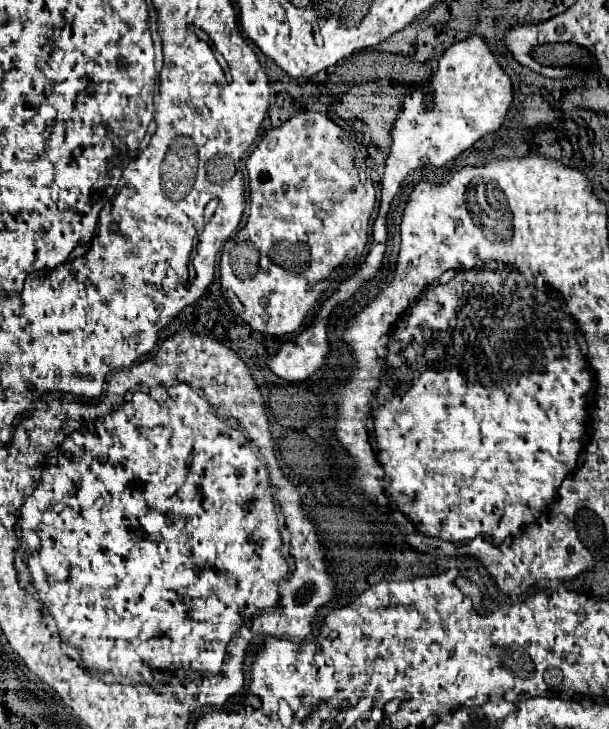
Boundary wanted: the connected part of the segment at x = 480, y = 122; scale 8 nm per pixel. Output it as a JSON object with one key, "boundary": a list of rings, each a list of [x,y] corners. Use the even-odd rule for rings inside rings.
{"boundary":[[[480,37],[458,41],[444,51],[438,69],[428,81],[428,91],[434,97],[432,109],[424,109],[424,91],[412,91],[404,97],[400,113],[390,129],[392,147],[386,157],[386,171],[382,177],[382,199],[378,217],[372,225],[372,243],[386,243],[386,213],[396,197],[400,183],[412,171],[430,163],[442,167],[446,161],[470,149],[480,137],[500,129],[504,115],[512,103],[512,83],[504,69],[498,65],[488,45]]]}

